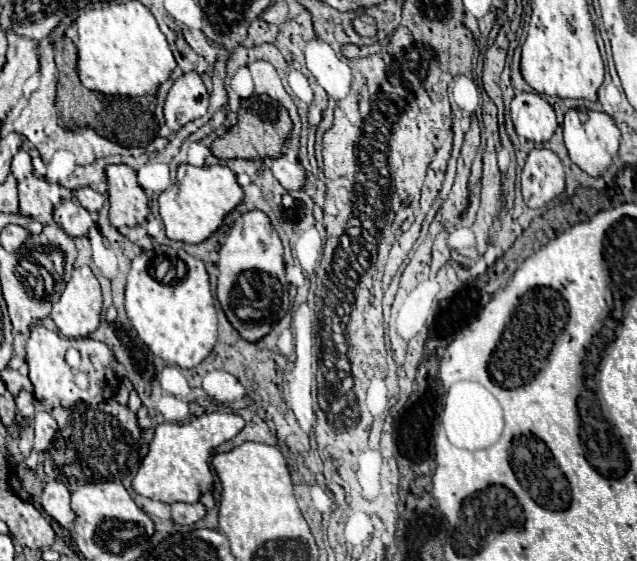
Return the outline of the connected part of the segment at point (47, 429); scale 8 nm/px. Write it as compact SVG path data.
M37 408L37 412L35 412L35 446L33 448L37 452L43 452L49 446L55 432L57 432L57 422L51 416L51 412L47 412L45 408Z

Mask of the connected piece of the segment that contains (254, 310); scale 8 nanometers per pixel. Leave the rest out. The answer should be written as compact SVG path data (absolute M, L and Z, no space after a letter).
M249 210L239 216L219 248L217 260L217 298L227 320L249 342L263 338L271 324L291 308L289 282L283 274L283 246L271 220L261 210Z

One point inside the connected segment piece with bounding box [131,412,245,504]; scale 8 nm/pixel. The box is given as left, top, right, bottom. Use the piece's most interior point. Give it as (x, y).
(176, 468)

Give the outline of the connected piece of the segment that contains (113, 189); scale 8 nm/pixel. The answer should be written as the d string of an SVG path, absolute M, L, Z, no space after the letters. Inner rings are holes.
M125 164L107 166L105 176L111 226L131 228L135 224L143 224L149 212L149 202L143 188L137 184L135 170Z

